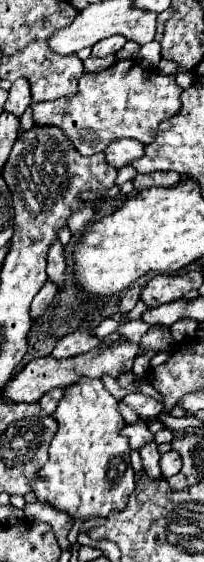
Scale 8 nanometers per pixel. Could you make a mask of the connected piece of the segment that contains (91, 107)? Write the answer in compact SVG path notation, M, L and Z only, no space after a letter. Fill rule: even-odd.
M118 60L108 70L98 74L84 74L78 84L78 94L58 100L34 102L34 122L54 124L74 142L76 150L84 156L104 152L114 140L132 138L142 144L150 144L158 132L162 120L180 112L182 88L174 82L174 76L146 70L138 60Z

